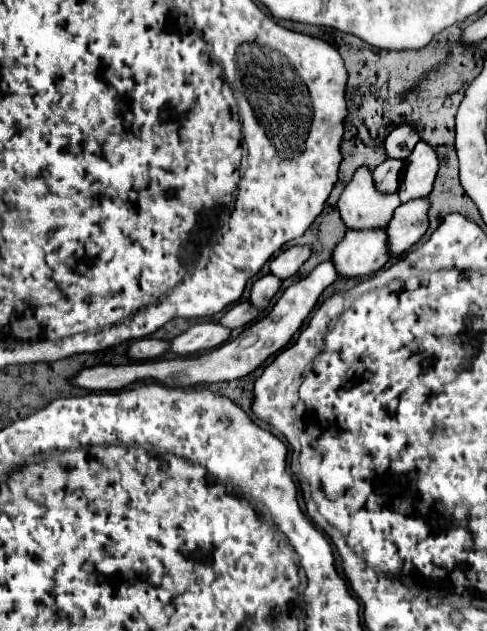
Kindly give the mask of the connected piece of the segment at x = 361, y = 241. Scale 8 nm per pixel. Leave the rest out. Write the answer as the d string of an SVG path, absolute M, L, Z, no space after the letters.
M386 228L348 230L334 250L334 264L340 276L370 276L390 260Z

